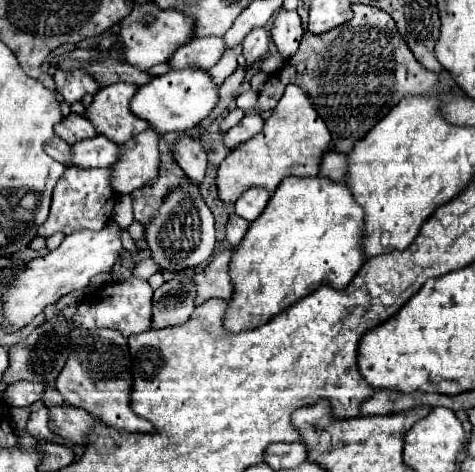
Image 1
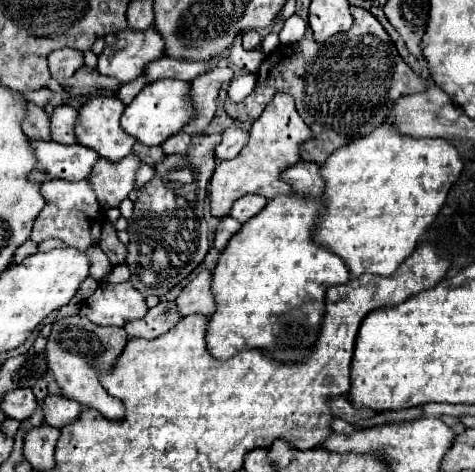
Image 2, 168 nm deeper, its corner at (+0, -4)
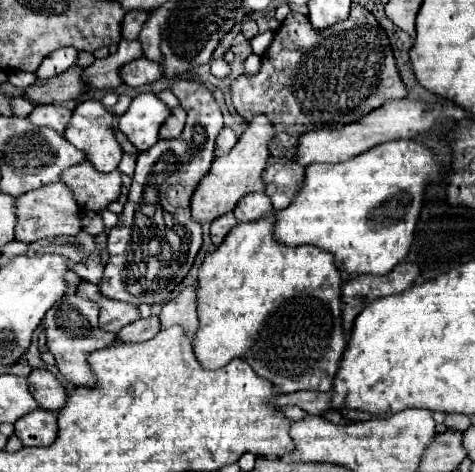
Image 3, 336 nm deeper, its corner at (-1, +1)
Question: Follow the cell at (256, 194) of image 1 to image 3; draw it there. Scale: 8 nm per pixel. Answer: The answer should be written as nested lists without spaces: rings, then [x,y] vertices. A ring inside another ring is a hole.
[[[248,194],[244,196],[236,208],[234,208],[234,216],[238,218],[238,222],[252,222],[252,220],[258,220],[266,214],[270,214],[272,210],[272,202],[266,194]]]

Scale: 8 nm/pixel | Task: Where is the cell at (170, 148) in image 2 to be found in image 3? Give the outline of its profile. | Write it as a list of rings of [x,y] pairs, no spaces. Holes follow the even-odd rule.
[[[180,106],[172,108],[170,120],[166,120],[166,124],[162,124],[162,128],[160,128],[160,138],[164,138],[164,140],[178,138],[184,130],[184,122],[186,122],[186,112]]]

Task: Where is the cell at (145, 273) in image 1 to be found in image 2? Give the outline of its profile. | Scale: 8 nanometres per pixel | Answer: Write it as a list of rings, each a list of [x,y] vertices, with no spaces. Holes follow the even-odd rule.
[[[117,265],[111,269],[109,275],[105,275],[99,283],[121,283],[121,281],[127,281],[131,277],[131,271],[127,265]]]

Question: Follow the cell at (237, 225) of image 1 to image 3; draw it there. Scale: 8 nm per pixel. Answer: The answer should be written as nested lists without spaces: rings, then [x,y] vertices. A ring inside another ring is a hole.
[[[228,212],[228,214],[220,216],[220,218],[216,218],[216,220],[212,222],[212,228],[210,228],[212,242],[218,246],[218,244],[226,238],[226,234],[228,234],[236,224],[238,224],[238,220],[234,218],[234,214],[232,214],[232,212]]]

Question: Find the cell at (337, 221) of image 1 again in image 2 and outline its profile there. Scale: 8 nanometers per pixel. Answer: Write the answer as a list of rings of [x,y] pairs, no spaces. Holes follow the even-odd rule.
[[[277,195],[265,209],[241,225],[241,229],[231,237],[227,247],[221,251],[219,261],[213,269],[211,289],[215,299],[215,313],[207,327],[207,349],[215,359],[231,359],[233,351],[259,349],[265,351],[275,361],[303,361],[305,355],[317,343],[319,327],[325,313],[325,291],[331,285],[341,285],[351,279],[345,263],[329,249],[313,241],[313,225],[321,211],[321,201],[313,197]]]

